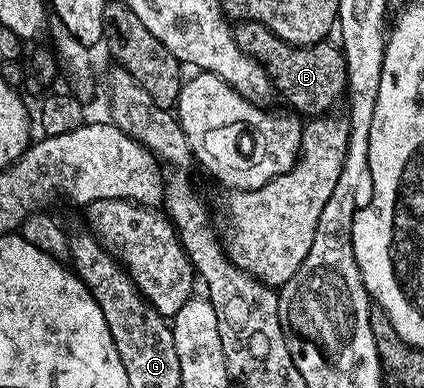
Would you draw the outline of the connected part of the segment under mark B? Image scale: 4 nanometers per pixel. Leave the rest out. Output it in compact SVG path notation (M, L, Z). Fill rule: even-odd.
M253 20L239 21L232 28L232 37L242 54L254 58L254 62L266 70L273 89L292 107L289 109L308 118L323 116L335 109L332 107L339 102L343 92L345 95L348 88L348 63L344 61L343 51L335 43L298 46L278 38L274 30Z

